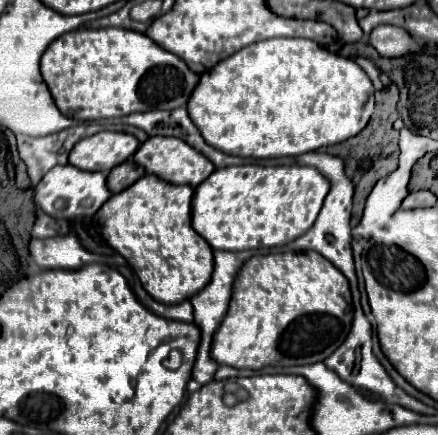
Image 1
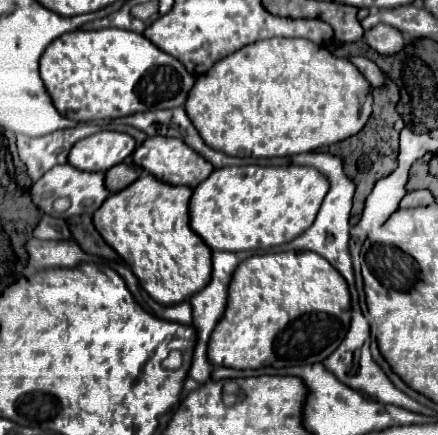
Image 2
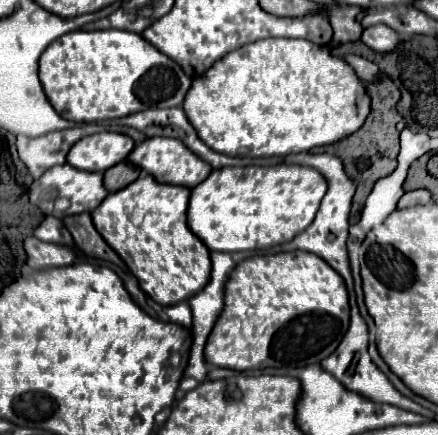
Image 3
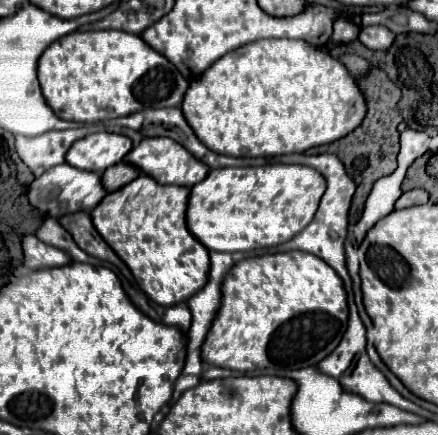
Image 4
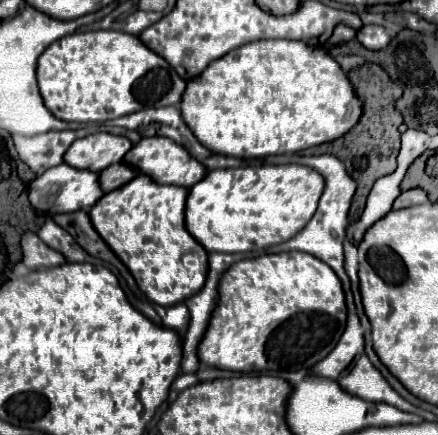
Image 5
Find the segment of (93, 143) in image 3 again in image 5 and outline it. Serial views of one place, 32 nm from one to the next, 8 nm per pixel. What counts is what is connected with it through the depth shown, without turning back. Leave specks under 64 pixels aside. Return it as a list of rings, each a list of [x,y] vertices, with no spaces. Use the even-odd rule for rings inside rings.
[[[98,132],[76,140],[76,144],[72,144],[64,154],[64,162],[80,170],[102,172],[104,168],[120,162],[130,148],[132,142],[124,136]]]

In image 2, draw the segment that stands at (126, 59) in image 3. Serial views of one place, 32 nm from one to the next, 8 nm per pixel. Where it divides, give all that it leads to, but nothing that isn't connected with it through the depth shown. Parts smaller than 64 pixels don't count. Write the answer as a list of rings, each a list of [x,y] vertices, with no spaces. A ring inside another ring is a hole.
[[[104,28],[104,30],[74,30],[56,38],[40,58],[40,76],[46,84],[46,90],[64,118],[76,122],[120,118],[150,108],[178,108],[186,104],[186,98],[196,82],[196,78],[174,60],[174,56],[156,48],[144,34],[122,30],[122,28]]]

